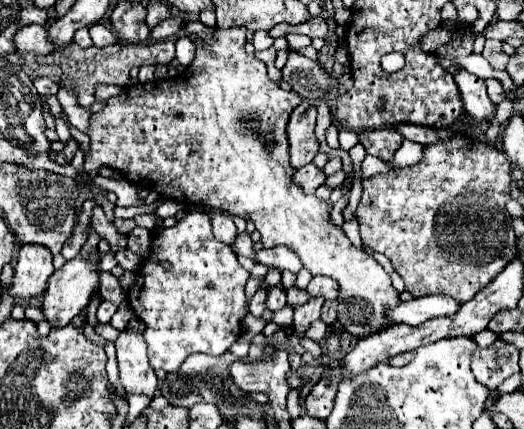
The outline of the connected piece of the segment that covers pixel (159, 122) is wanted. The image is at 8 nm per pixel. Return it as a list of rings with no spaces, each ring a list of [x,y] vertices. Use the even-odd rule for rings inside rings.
[[[215,28],[213,36],[205,36],[205,34],[195,34],[191,36],[191,40],[195,42],[197,46],[197,54],[195,54],[195,60],[189,64],[189,68],[185,70],[185,86],[175,86],[175,88],[157,88],[157,82],[147,82],[147,84],[133,84],[133,86],[125,86],[121,90],[119,96],[113,96],[107,100],[107,104],[103,106],[101,112],[97,114],[91,114],[89,118],[89,130],[87,130],[87,136],[91,138],[91,144],[89,144],[89,154],[85,156],[85,162],[83,162],[83,172],[95,172],[99,170],[101,166],[109,166],[113,170],[119,170],[119,172],[125,172],[123,176],[133,182],[135,186],[139,188],[147,188],[147,190],[153,190],[157,192],[161,198],[165,200],[175,200],[175,202],[189,202],[189,204],[201,204],[201,206],[211,206],[211,208],[217,208],[217,210],[223,210],[231,216],[237,216],[237,218],[243,218],[243,220],[251,220],[255,224],[255,228],[259,230],[261,234],[261,244],[265,248],[273,248],[273,246],[289,246],[299,258],[301,262],[305,264],[307,270],[311,270],[311,274],[323,274],[323,276],[329,276],[333,280],[339,282],[341,286],[341,292],[339,292],[339,322],[341,326],[355,338],[363,338],[363,336],[369,336],[373,332],[379,332],[381,328],[385,328],[385,324],[381,324],[381,316],[385,312],[385,308],[393,308],[393,304],[399,304],[399,294],[397,290],[391,286],[391,278],[389,274],[367,254],[363,252],[361,248],[353,246],[349,242],[349,238],[345,236],[345,232],[335,226],[331,222],[331,204],[327,200],[319,200],[319,198],[311,198],[307,196],[299,184],[295,184],[291,178],[295,174],[291,162],[289,162],[289,140],[287,140],[287,122],[289,122],[289,116],[291,112],[301,104],[301,96],[297,96],[297,92],[285,92],[281,90],[273,80],[269,80],[267,76],[267,66],[265,62],[259,62],[253,54],[247,54],[245,50],[245,28],[227,28],[227,30],[219,30]]]

